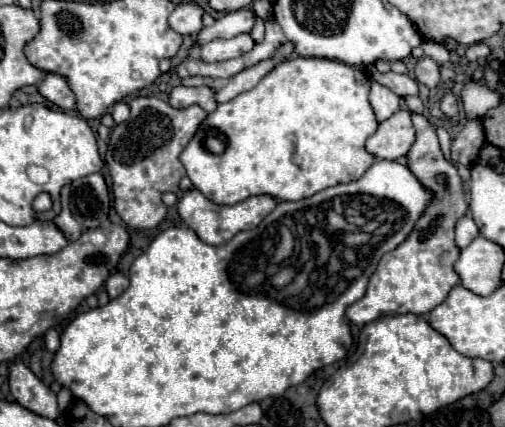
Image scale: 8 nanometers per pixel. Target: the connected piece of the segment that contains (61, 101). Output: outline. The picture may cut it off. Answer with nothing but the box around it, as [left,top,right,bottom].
[39,73,77,111]

